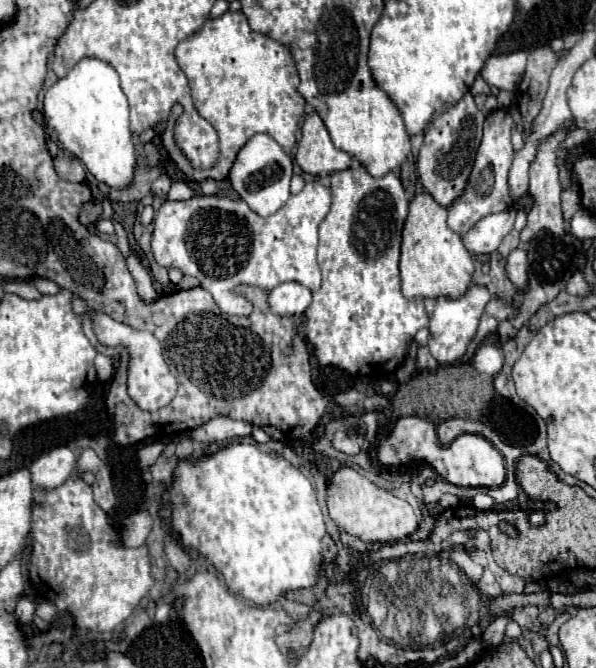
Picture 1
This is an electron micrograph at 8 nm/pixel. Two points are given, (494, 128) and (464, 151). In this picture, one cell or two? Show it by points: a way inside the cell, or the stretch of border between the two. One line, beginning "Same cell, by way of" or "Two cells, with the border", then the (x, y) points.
Two cells, with the border (447, 209), (461, 196), (465, 189), (465, 184), (473, 169), (475, 156), (482, 140), (486, 115)

